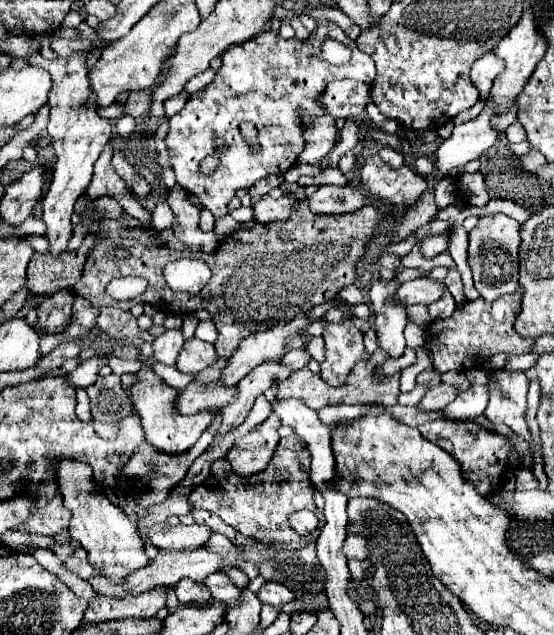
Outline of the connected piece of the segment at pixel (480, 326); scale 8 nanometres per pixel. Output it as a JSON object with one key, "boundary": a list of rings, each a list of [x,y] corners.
{"boundary":[[[518,287],[510,295],[502,295],[494,303],[488,303],[484,299],[468,301],[460,307],[456,307],[454,315],[450,319],[434,321],[428,327],[428,351],[434,357],[434,369],[436,371],[452,371],[452,369],[468,369],[478,359],[492,357],[500,351],[508,355],[524,355],[530,353],[536,339],[524,337],[516,333],[514,321],[518,317],[518,311],[522,307],[522,287]]]}

